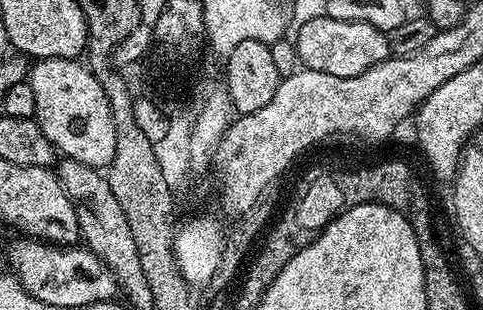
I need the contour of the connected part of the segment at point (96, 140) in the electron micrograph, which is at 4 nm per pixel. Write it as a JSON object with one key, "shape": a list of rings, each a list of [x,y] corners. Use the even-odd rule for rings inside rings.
{"shape":[[[40,58],[30,67],[34,120],[63,158],[72,158],[96,168],[106,168],[110,166],[117,148],[113,112],[109,112],[105,88],[101,88],[96,80],[95,71],[90,65],[83,63],[82,66],[81,63],[73,58]]]}

